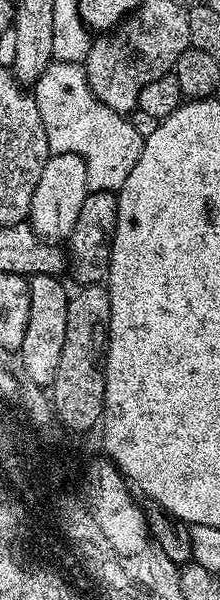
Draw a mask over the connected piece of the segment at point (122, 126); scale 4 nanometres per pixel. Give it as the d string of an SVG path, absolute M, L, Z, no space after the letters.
M52 60L33 83L33 97L41 112L41 124L45 124L45 136L49 140L51 154L76 154L85 160L87 189L118 192L123 187L126 174L133 172L133 164L143 151L144 136L134 127L130 117L113 112L93 96L87 83L86 69L77 62Z

